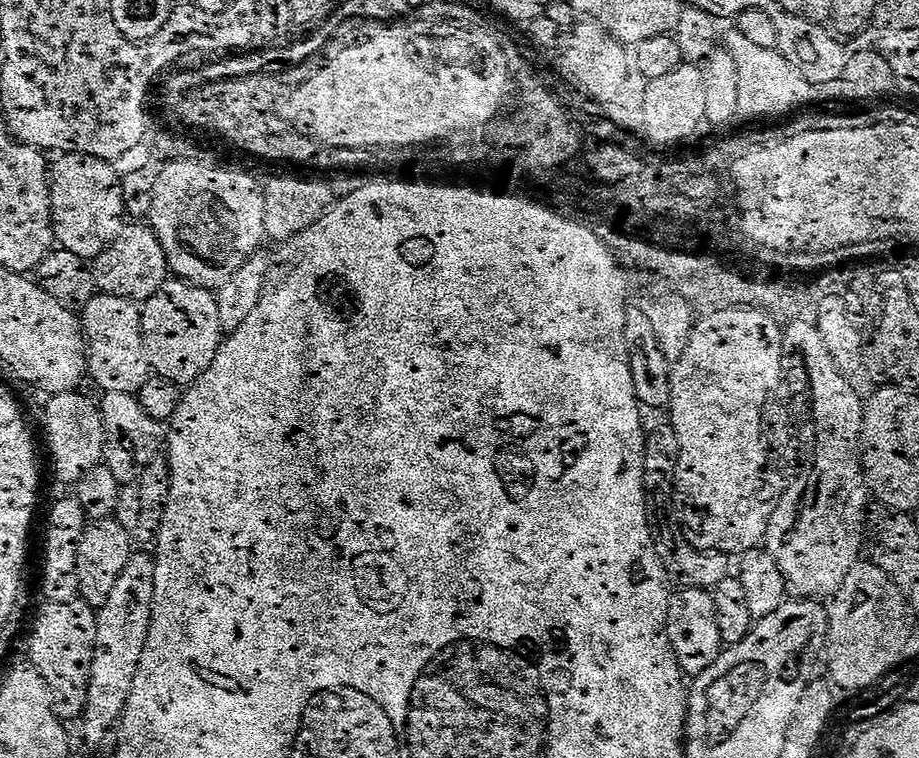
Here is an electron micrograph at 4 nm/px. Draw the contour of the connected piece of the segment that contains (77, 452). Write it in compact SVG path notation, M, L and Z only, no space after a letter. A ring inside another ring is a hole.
M79 391L74 392L63 392L62 394L58 394L57 396L48 396L46 402L48 405L44 408L44 432L48 435L48 452L52 455L52 468L56 471L56 476L61 480L62 483L68 484L68 486L75 486L82 477L86 474L90 474L90 470L94 470L100 465L100 463L104 460L104 419L100 416L100 409L97 407L95 403L92 404L87 400L86 397L80 396L81 393Z

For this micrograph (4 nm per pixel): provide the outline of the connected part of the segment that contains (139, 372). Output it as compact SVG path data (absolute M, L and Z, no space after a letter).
M103 294L93 296L82 310L82 327L88 349L87 375L100 387L101 393L139 394L149 376L153 375L148 348L144 344L141 311L137 301Z

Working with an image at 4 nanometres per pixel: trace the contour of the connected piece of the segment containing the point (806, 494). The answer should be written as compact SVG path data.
M794 320L791 321L783 329L785 336L792 336L792 340L796 340L796 344L800 344L800 348L804 348L804 356L808 356L808 368L811 369L813 383L816 385L816 402L817 402L817 415L811 418L811 423L814 423L814 448L812 452L812 468L808 472L808 476L800 482L796 480L790 489L785 494L780 494L776 498L776 504L772 503L770 509L771 514L766 518L767 534L764 539L764 546L772 558L776 560L779 570L781 570L782 578L785 580L787 591L793 597L802 600L820 600L821 598L831 598L836 595L836 591L842 586L842 582L846 582L846 574L850 574L850 570L861 559L860 547L865 547L866 544L866 513L869 511L870 503L868 504L868 496L870 500L870 489L866 483L864 474L864 466L862 463L862 437L864 434L864 409L866 407L865 401L860 400L858 393L852 389L852 384L847 375L838 370L838 366L834 362L834 358L830 358L830 350L826 350L826 342L822 342L822 334L818 334L815 323L809 321Z

